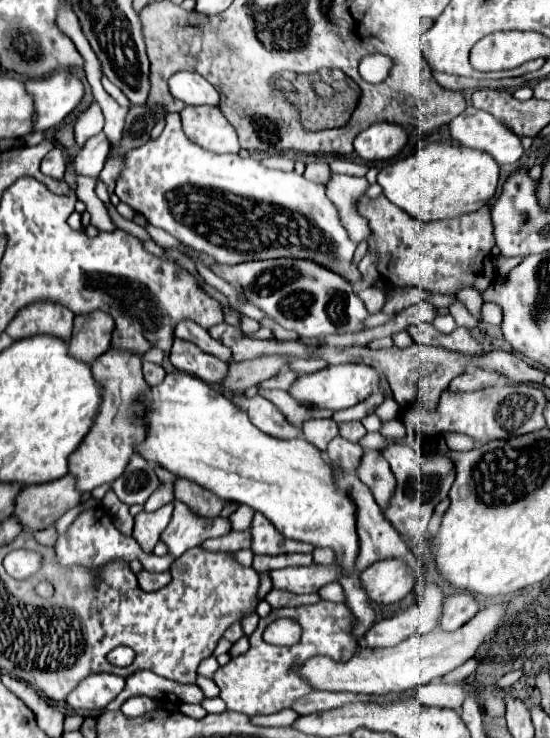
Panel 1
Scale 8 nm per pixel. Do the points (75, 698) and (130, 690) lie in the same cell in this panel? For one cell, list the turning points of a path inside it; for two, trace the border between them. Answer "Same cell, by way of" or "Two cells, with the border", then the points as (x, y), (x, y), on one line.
Two cells, with the border (106, 710), (107, 705), (125, 688), (125, 678)

